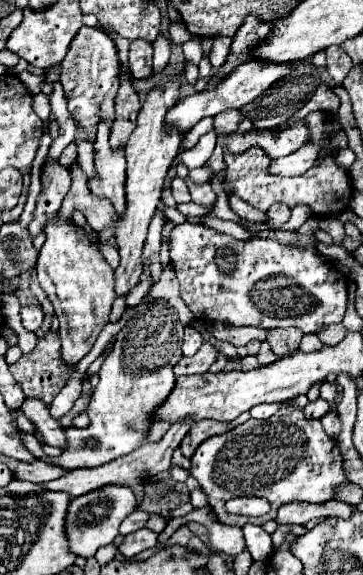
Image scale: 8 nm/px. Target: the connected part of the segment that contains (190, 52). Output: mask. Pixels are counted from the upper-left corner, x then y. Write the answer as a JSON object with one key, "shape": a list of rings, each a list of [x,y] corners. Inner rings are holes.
{"shape":[[[192,37],[190,41],[186,41],[184,45],[182,45],[182,49],[184,49],[184,57],[186,57],[186,61],[190,61],[190,63],[200,63],[200,59],[202,59],[202,47],[200,47],[200,37]]]}

